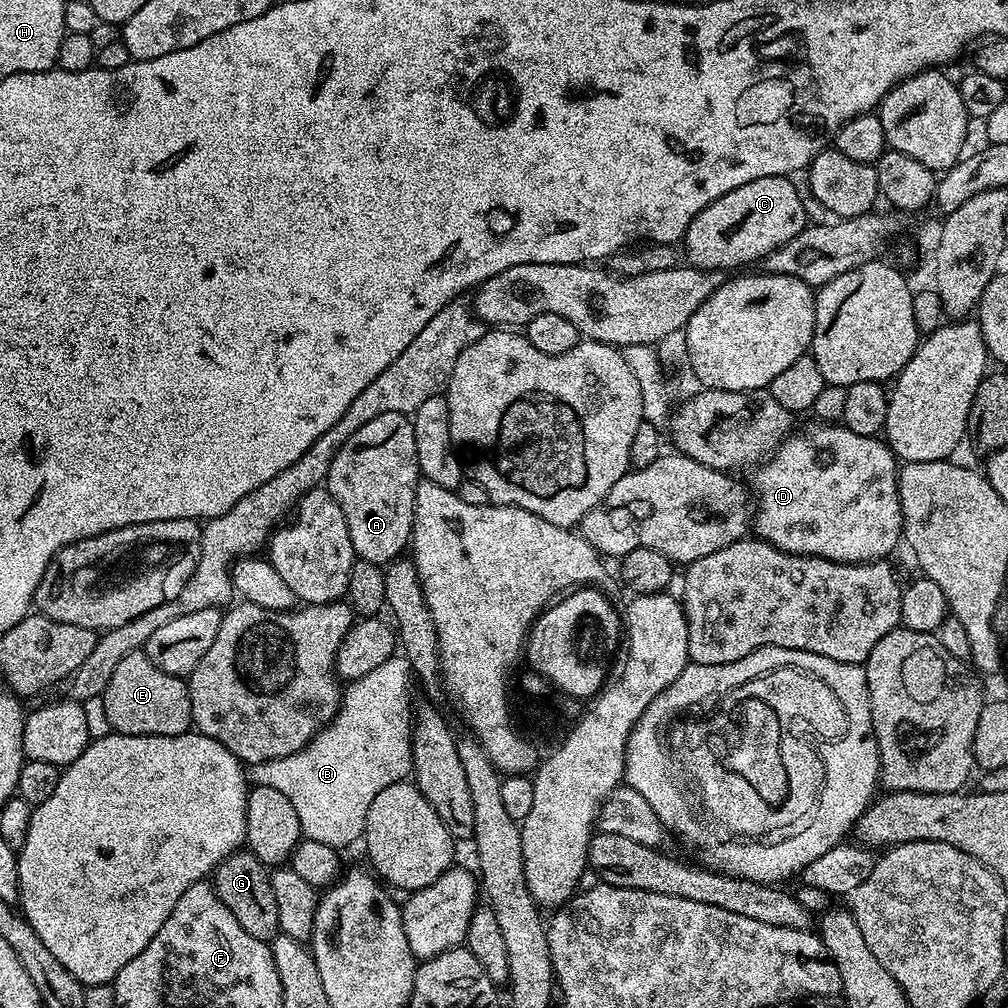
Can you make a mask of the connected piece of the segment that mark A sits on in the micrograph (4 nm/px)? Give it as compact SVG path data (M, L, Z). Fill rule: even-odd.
M397 412L378 414L371 422L366 422L358 434L351 436L338 450L328 471L326 490L342 506L346 514L346 526L350 530L350 542L359 559L387 566L401 559L400 552L409 547L412 538L412 523L416 509L416 487L421 482L418 466L418 450L414 446L414 426L408 416Z

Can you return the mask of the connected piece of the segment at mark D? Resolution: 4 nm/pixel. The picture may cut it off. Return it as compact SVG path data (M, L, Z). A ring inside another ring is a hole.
M812 422L809 428L804 428L801 432L799 430L793 431L788 439L768 457L767 461L755 469L755 472L756 477L752 480L753 486L756 487L756 496L754 492L754 532L759 539L772 544L778 550L799 556L817 556L843 564L868 564L872 560L883 560L891 557L890 554L895 550L896 543L898 545L901 543L904 519L900 509L898 486L896 485L898 461L896 455L883 439L854 434L854 430L845 428L840 422Z

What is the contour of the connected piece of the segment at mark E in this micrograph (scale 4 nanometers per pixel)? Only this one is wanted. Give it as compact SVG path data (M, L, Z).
M143 650L126 654L118 662L110 682L106 682L102 703L109 729L123 736L181 736L193 727L187 683L179 676L166 674L166 670L158 670Z

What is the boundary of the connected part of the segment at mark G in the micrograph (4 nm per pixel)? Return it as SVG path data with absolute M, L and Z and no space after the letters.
M241 850L228 856L216 867L210 883L216 889L218 898L226 902L230 914L238 918L238 926L254 938L271 942L281 935L278 922L278 901L274 899L274 886L270 886L270 872L252 852Z

